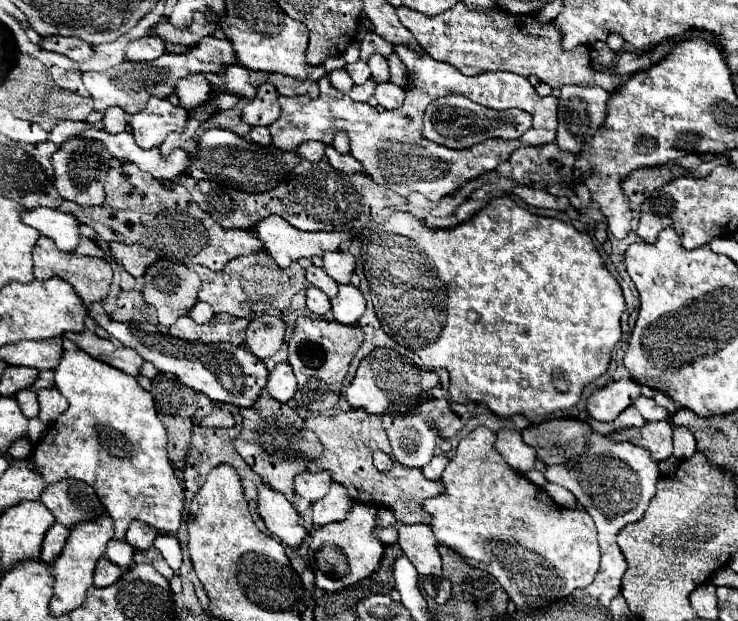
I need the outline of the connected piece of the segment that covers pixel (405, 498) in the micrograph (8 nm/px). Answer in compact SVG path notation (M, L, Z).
M350 409L346 413L338 413L332 417L310 417L306 419L306 427L314 431L320 441L326 445L326 453L318 459L314 459L308 469L328 469L332 473L332 479L348 489L348 495L366 505L376 505L376 507L388 507L396 521L402 525L416 525L416 523L430 523L432 515L424 511L422 501L430 497L438 497L444 493L444 483L430 481L422 475L420 469L406 469L400 467L398 463L392 465L390 471L382 473L374 467L372 453L374 451L390 451L390 441L386 435L386 429L380 421L380 415L370 415L364 409Z

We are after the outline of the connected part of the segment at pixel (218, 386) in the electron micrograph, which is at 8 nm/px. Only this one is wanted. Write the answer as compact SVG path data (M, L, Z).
M90 305L88 307L90 317L94 317L100 327L104 327L120 345L134 349L140 357L154 363L154 367L162 373L174 373L180 377L180 381L188 387L194 387L196 391L206 393L214 401L230 403L236 407L252 407L258 399L258 393L264 389L268 381L268 369L260 359L256 359L248 349L236 347L232 343L192 343L192 341L180 341L172 339L168 335L162 335L156 325L146 321L134 321L130 323L118 323L112 321L102 305Z

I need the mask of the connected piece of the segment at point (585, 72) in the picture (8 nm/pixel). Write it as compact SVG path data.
M462 1L434 17L408 7L398 7L396 11L400 23L414 33L416 41L432 59L450 63L464 75L476 75L482 71L512 71L524 77L536 75L550 87L594 83L596 71L590 65L590 49L580 45L572 51L564 51L560 45L560 29L552 21L536 23L530 15L514 15L500 7L488 11L468 9Z

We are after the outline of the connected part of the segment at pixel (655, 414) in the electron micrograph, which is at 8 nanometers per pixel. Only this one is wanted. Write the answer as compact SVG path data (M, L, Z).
M640 395L638 399L634 399L632 407L636 407L640 411L640 415L646 419L646 421L660 421L660 419L668 419L668 411L658 407L654 403L654 399L648 399L644 395Z

